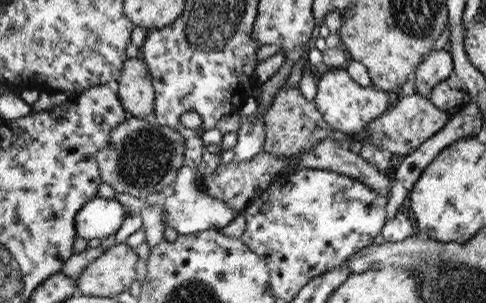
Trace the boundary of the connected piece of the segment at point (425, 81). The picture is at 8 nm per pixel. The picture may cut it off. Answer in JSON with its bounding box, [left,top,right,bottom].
[415,50,454,100]

